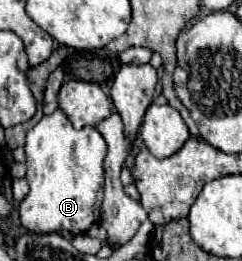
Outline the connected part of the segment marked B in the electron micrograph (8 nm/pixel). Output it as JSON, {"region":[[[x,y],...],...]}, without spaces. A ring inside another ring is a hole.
{"region":[[[61,109],[43,117],[25,141],[29,193],[19,205],[21,225],[33,233],[85,233],[101,219],[107,143],[95,127],[75,129]]]}

